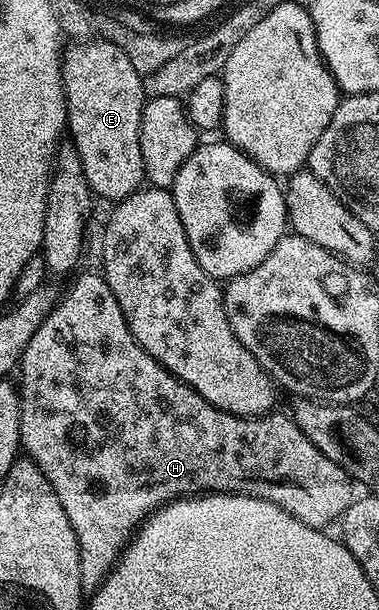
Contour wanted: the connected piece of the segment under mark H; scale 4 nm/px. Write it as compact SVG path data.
M98 271L87 272L84 276L76 275L68 292L59 297L55 309L45 318L45 322L29 338L29 346L25 346L25 354L21 361L23 384L18 389L20 396L20 445L26 459L32 460L45 474L49 486L61 498L61 506L65 506L65 514L69 514L69 526L73 526L73 534L77 534L79 547L79 565L81 566L81 582L84 593L90 594L103 583L103 579L115 569L119 563L123 549L131 543L131 537L139 531L140 524L146 521L152 512L162 508L171 500L195 498L200 494L225 492L233 496L252 496L255 500L273 502L281 510L285 510L293 518L305 522L305 526L320 530L330 529L330 524L342 517L343 511L349 507L353 499L353 481L338 464L325 458L309 438L296 426L290 415L275 416L234 416L201 398L197 390L193 390L185 382L181 382L165 366L161 366L133 338L129 326L125 322L125 314L121 314L121 306L117 306L117 298L113 298L113 290L109 290L107 279Z

